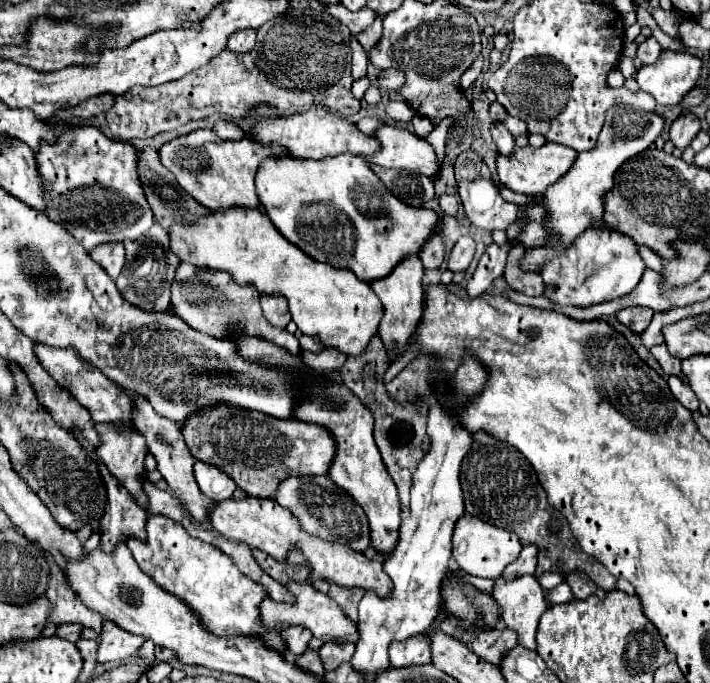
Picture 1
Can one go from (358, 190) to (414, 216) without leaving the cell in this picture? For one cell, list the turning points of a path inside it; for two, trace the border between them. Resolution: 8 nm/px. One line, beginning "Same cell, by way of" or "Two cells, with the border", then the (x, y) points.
Same cell, by way of (385, 206)

